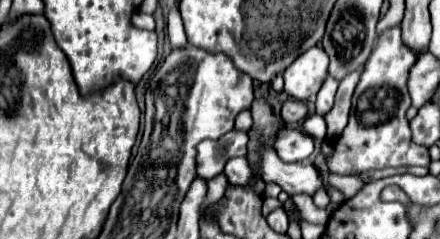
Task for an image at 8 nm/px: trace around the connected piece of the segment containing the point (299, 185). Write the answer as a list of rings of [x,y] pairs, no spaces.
[[[264,146],[264,150],[260,150],[260,162],[256,162],[254,166],[256,170],[260,170],[264,182],[278,184],[288,196],[300,192],[312,196],[318,188],[322,188],[320,174],[310,160],[294,162],[294,164],[282,162],[270,146]]]

